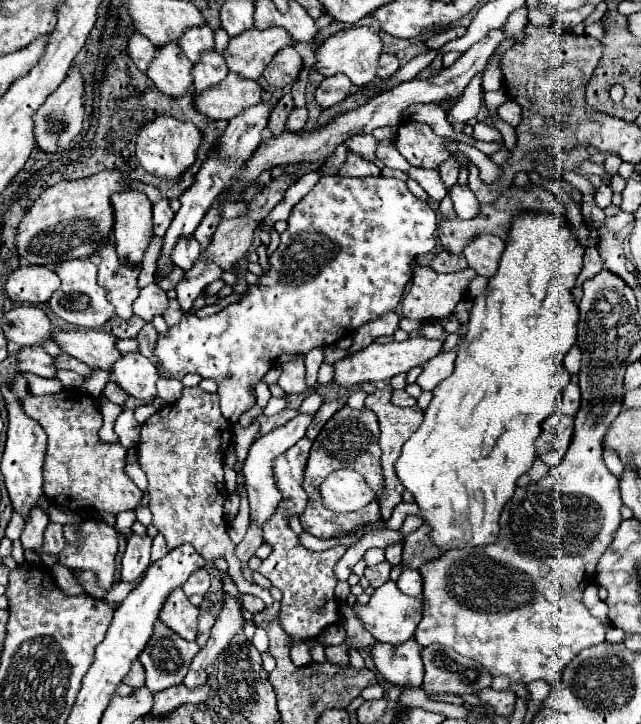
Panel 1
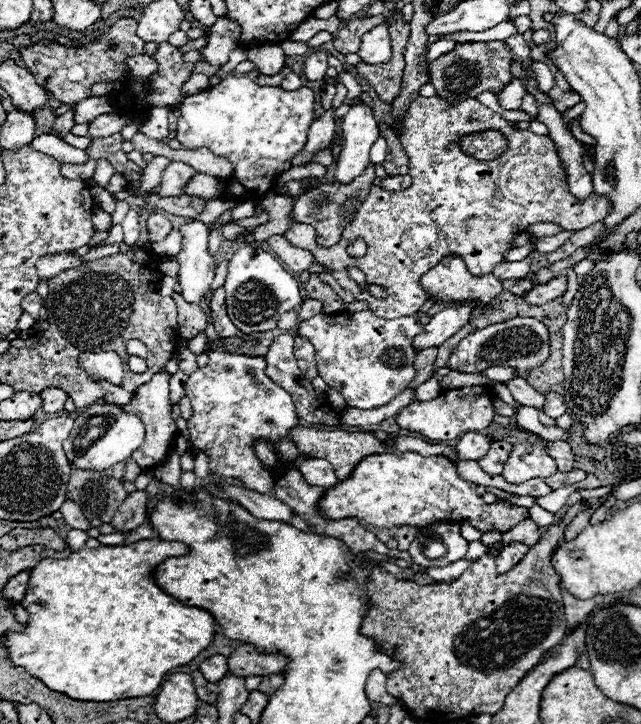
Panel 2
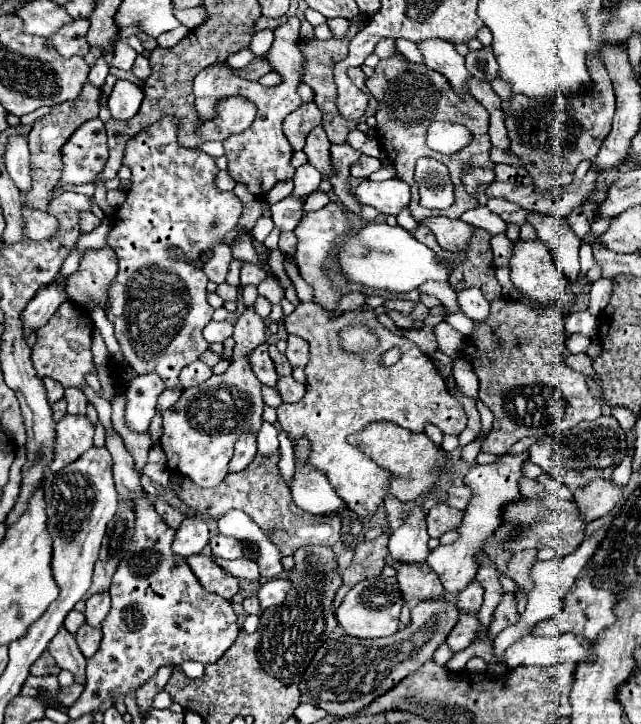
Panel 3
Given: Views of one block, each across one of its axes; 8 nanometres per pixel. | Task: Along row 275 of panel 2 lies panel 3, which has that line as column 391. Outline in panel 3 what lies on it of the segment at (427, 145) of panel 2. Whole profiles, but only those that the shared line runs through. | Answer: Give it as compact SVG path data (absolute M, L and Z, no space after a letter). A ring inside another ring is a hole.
M300 302L298 308L290 316L284 318L284 324L286 324L288 334L296 334L310 344L310 360L304 368L304 372L306 372L306 396L298 404L282 404L276 410L278 412L278 422L282 426L282 430L288 434L288 438L292 440L292 444L296 444L300 438L306 438L310 442L308 464L326 474L328 482L332 484L334 492L344 500L344 504L358 518L372 518L376 514L378 506L384 502L388 490L390 490L392 474L388 470L378 468L378 464L374 464L372 458L368 458L358 448L348 444L346 436L362 432L368 424L382 422L382 420L392 422L392 424L402 426L402 428L408 428L414 433L422 432L424 424L432 422L444 434L456 434L458 436L466 428L466 412L464 412L462 404L454 396L450 396L450 392L446 388L446 382L440 376L438 368L434 366L432 358L428 358L414 342L396 336L386 326L382 326L378 322L378 316L376 316L374 308L360 306L360 308L350 310L350 312L332 314L332 312L320 308L314 302ZM350 324L368 324L368 326L372 324L372 330L376 330L376 334L380 338L380 346L376 350L372 350L372 354L368 354L368 358L364 358L364 362L360 362L360 358L348 358L348 354L340 354L340 348L338 348L338 342L336 342L336 332ZM394 346L402 348L402 358L394 366L384 366L382 364L382 354L386 350L394 348Z

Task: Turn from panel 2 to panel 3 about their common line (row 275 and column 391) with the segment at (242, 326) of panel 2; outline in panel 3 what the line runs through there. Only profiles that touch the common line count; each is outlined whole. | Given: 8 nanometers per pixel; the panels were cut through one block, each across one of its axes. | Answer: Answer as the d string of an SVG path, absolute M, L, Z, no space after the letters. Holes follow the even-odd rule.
M370 222L360 232L350 234L338 250L340 268L348 280L364 284L372 290L410 292L426 280L448 280L450 266L440 264L436 256L424 248L408 230L388 226L386 222Z

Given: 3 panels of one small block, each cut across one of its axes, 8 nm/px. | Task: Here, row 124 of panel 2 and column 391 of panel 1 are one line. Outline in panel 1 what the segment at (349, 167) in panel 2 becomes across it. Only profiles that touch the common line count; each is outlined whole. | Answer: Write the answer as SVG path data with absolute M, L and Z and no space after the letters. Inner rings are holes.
M408 338L404 342L390 342L390 344L370 344L368 348L356 352L350 358L338 360L334 364L336 368L336 378L334 382L340 386L356 386L360 382L378 382L378 380L390 380L396 374L406 374L408 370L412 370L414 366L422 366L424 362L428 362L430 358L434 358L436 354L442 352L442 344L444 340L430 340L430 338Z

